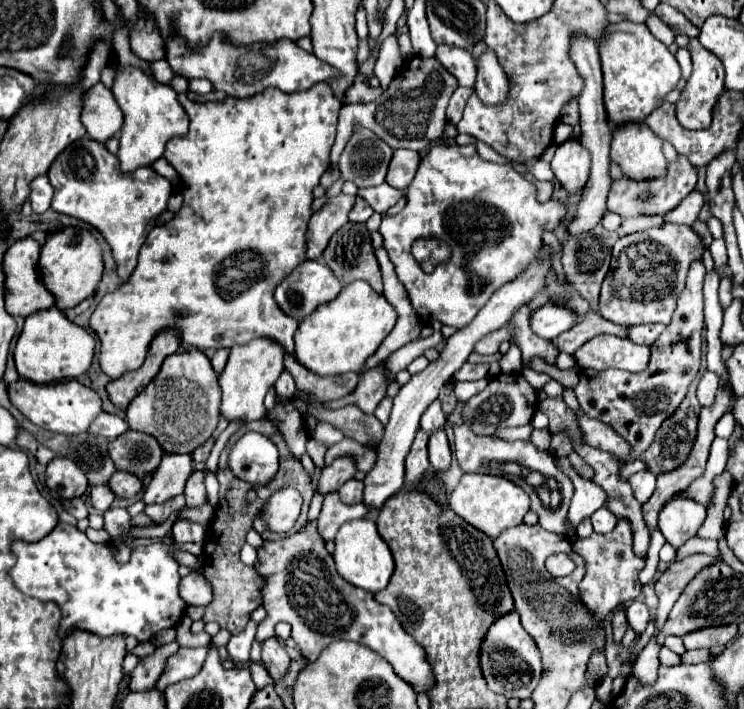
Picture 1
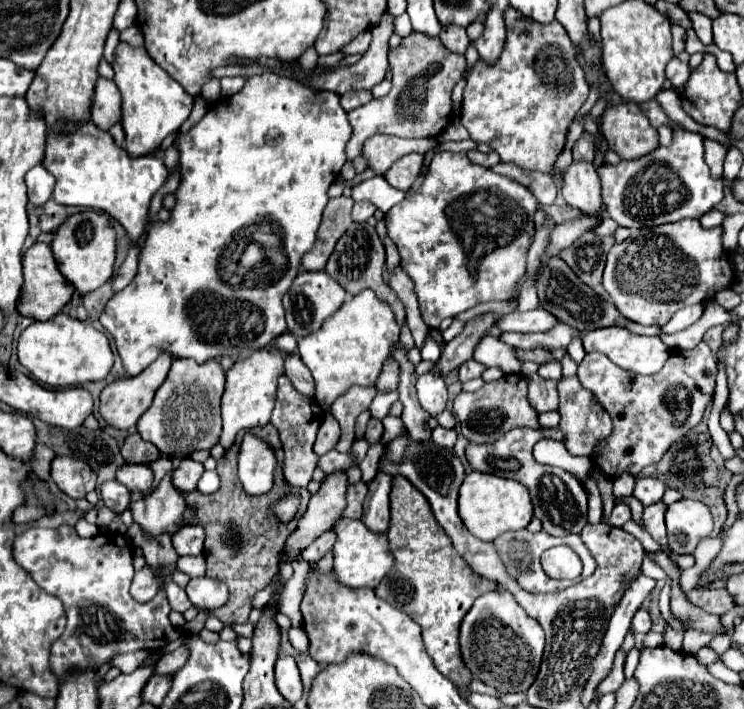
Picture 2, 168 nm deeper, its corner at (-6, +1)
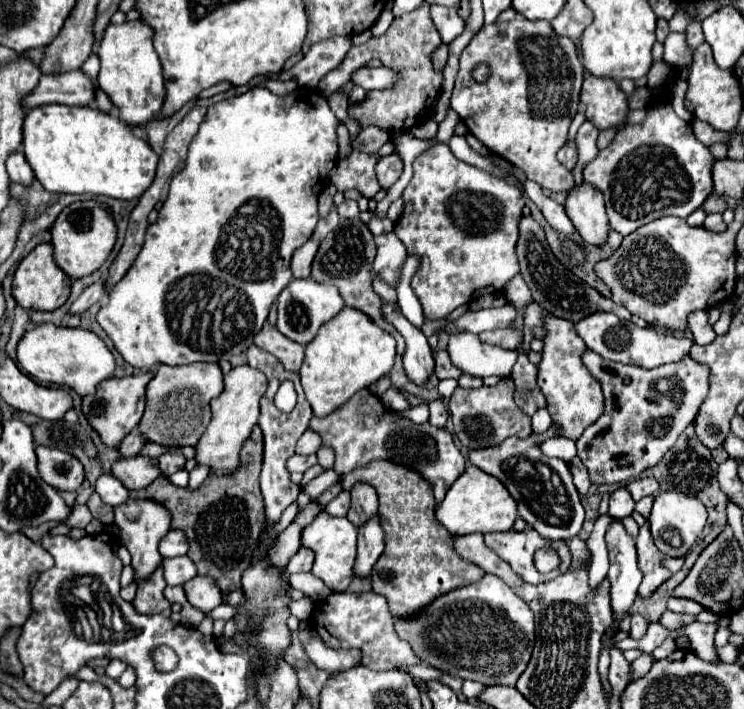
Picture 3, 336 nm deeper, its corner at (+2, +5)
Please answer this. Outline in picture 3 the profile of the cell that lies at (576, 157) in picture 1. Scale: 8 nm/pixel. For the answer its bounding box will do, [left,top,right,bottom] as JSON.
[566,187,610,245]

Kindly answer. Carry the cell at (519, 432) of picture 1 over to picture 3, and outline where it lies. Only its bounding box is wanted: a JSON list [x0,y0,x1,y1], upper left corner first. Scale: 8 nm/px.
[538,315,604,439]

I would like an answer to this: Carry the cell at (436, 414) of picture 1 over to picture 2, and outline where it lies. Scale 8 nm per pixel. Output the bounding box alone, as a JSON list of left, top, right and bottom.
[416,373,448,417]

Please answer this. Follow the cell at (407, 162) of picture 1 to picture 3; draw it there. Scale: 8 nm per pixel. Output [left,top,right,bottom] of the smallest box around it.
[376,153,402,189]

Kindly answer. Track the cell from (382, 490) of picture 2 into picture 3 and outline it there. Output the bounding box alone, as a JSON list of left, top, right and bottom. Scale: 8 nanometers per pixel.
[354,519,384,579]

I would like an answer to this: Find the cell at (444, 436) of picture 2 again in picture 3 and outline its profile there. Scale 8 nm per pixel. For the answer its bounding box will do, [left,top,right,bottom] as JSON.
[430,399,448,427]

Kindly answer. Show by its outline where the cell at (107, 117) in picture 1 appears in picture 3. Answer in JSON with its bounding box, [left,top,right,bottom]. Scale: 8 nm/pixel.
[22,71,96,109]

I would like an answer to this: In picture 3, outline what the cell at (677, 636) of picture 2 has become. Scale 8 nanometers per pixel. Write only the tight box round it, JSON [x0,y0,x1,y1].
[660,611,695,629]

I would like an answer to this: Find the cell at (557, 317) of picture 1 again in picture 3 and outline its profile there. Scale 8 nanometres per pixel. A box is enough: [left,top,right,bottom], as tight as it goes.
[444,305,514,335]

